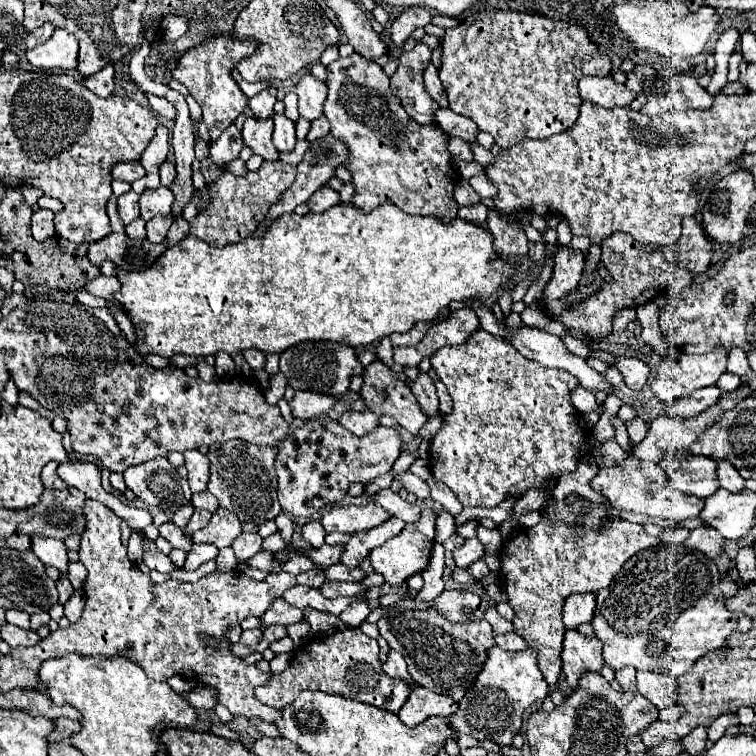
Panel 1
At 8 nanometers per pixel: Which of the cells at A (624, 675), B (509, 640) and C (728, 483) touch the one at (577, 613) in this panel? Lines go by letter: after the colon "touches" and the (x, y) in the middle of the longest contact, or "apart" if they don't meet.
A: apart
B: apart
C: apart

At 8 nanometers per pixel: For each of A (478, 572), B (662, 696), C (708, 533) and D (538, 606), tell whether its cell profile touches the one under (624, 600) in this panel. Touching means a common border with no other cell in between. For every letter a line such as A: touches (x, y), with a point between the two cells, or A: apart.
A: apart
B: touches (657, 671)
C: touches (698, 551)
D: touches (624, 564)

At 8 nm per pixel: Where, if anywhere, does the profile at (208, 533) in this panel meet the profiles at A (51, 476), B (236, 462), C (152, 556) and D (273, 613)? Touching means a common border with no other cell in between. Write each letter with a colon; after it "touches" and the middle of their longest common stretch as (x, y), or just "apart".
A: apart
B: touches (231, 512)
C: apart
D: apart

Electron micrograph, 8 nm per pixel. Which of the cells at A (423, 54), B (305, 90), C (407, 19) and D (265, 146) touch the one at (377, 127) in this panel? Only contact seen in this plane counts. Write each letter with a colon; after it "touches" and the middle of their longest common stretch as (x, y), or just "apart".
A: touches (403, 107)
B: touches (326, 97)
C: apart
D: apart

